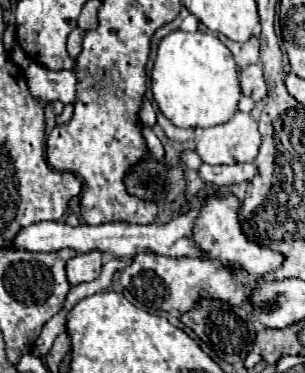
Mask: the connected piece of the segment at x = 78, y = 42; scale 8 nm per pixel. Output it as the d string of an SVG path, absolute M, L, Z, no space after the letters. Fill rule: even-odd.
M76 27L74 31L70 31L68 35L68 53L76 59L82 51L82 37L84 37L84 31L80 27Z

